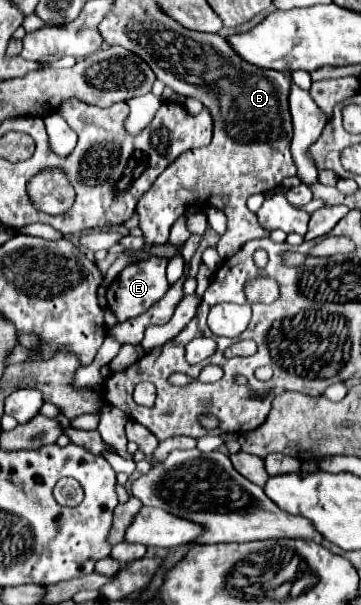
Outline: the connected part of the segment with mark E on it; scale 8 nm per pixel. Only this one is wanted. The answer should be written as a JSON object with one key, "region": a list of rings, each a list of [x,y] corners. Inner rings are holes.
{"region":[[[152,255],[152,257],[144,259],[144,261],[138,261],[134,265],[126,267],[118,275],[118,279],[112,283],[112,287],[108,287],[108,291],[106,291],[108,307],[116,315],[118,323],[124,323],[124,321],[128,321],[132,317],[138,317],[142,311],[150,309],[158,299],[162,299],[162,295],[170,289],[170,283],[166,281],[166,265],[168,265],[166,257]]]}

